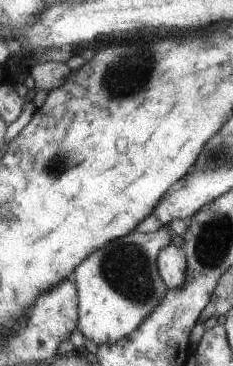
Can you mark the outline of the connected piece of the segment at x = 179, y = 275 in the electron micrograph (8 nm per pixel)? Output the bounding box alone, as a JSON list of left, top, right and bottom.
[158,244,187,289]

